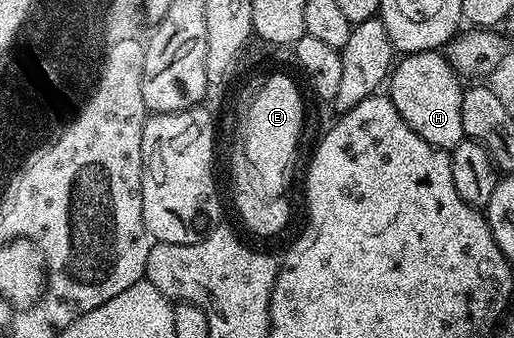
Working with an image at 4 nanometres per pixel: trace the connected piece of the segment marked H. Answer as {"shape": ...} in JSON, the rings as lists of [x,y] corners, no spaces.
{"shape":[[[442,52],[408,53],[394,62],[389,74],[389,96],[401,119],[405,119],[405,123],[425,139],[425,143],[450,151],[465,140],[461,121],[465,89],[463,85],[459,86],[459,81],[460,74]]]}

